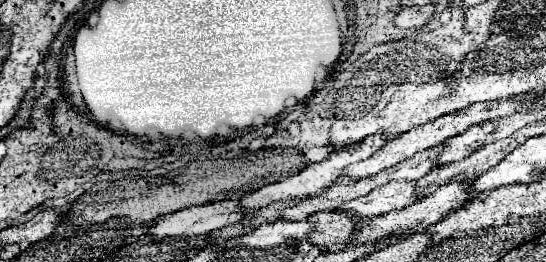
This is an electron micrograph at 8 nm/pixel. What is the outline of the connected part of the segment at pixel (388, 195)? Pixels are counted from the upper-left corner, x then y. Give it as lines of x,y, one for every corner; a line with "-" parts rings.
405,180
389,182
373,190
369,196
345,202
337,212
349,212
361,218
373,218
373,216
383,216
391,210
407,208
409,204
415,204
415,200
421,200
421,196
415,192
415,182
405,182

